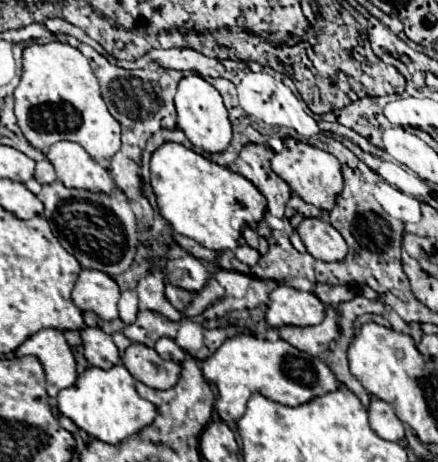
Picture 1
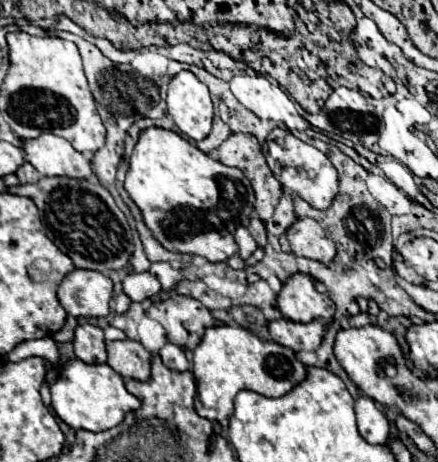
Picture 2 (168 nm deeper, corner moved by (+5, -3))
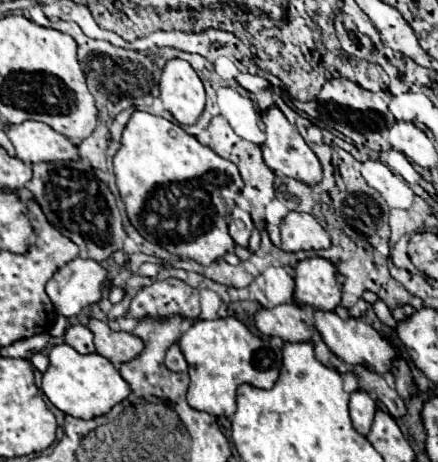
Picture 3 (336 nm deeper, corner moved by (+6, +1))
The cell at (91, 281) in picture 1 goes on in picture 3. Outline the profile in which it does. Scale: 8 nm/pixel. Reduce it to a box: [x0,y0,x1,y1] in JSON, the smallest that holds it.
[45,259,107,317]

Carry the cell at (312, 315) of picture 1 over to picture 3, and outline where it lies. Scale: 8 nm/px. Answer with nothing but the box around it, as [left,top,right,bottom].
[295,257,341,311]

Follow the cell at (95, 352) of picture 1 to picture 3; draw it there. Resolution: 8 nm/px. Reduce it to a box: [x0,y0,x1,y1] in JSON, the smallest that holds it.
[63,325,95,353]

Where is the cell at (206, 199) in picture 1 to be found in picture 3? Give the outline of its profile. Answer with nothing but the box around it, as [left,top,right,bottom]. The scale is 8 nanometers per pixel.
[113,111,243,265]

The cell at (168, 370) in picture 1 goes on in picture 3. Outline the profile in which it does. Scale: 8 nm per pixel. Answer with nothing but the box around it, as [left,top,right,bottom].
[87,319,143,367]

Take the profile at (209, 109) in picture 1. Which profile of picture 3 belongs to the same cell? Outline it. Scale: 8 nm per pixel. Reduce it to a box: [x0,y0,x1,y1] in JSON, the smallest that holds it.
[159,59,205,125]

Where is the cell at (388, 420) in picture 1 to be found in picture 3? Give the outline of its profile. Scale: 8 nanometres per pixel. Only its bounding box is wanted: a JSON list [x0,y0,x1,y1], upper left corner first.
[349,391,377,435]

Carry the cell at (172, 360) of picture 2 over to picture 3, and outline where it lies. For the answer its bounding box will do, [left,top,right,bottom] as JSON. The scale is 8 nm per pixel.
[165,343,187,373]

